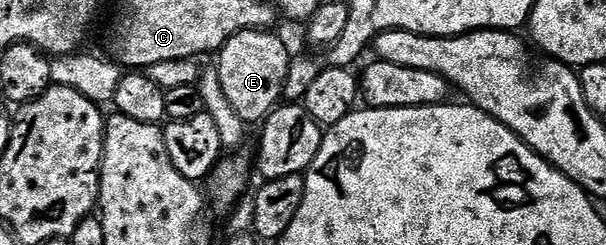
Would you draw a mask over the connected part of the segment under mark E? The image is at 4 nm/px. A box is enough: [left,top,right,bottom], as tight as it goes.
[214,30,292,124]

